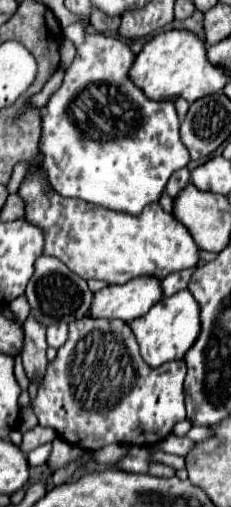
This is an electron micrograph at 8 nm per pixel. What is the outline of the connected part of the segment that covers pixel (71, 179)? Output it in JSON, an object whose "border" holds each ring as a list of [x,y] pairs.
{"border":[[[70,24],[64,28],[64,36],[74,42],[76,56],[64,70],[64,80],[50,96],[42,114],[42,134],[38,142],[42,168],[48,182],[60,196],[80,198],[90,204],[138,216],[146,204],[158,202],[172,172],[188,166],[190,162],[188,150],[178,134],[180,120],[174,104],[168,100],[152,102],[140,88],[134,86],[128,78],[134,54],[118,36],[104,36],[102,32],[90,34],[82,24]]]}

